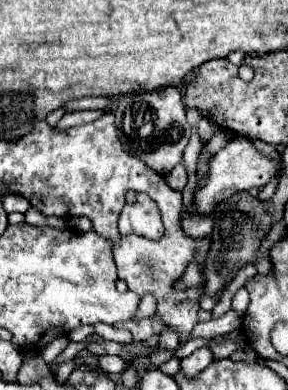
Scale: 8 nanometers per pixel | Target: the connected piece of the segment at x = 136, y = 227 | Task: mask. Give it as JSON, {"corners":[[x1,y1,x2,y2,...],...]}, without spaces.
{"corners":[[137,193,135,203,127,203,119,215,119,231,123,235,137,233,149,239,159,239,163,235,161,213,155,201,147,193]]}

